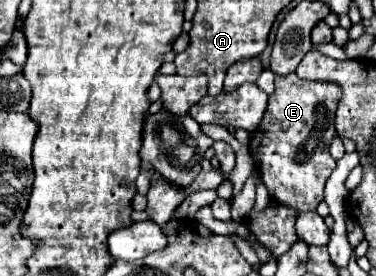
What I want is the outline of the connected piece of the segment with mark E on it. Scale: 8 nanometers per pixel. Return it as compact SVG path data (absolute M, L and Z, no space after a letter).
M294 72L286 76L276 76L276 90L268 96L268 108L264 112L264 118L258 126L252 146L250 136L250 154L254 158L256 170L262 174L262 180L272 196L272 200L278 200L278 204L286 204L290 208L296 208L298 212L306 212L310 208L316 208L324 198L324 184L334 170L336 160L330 156L328 148L332 138L336 136L334 118L336 108L342 98L342 88L336 82L310 82L298 78Z

